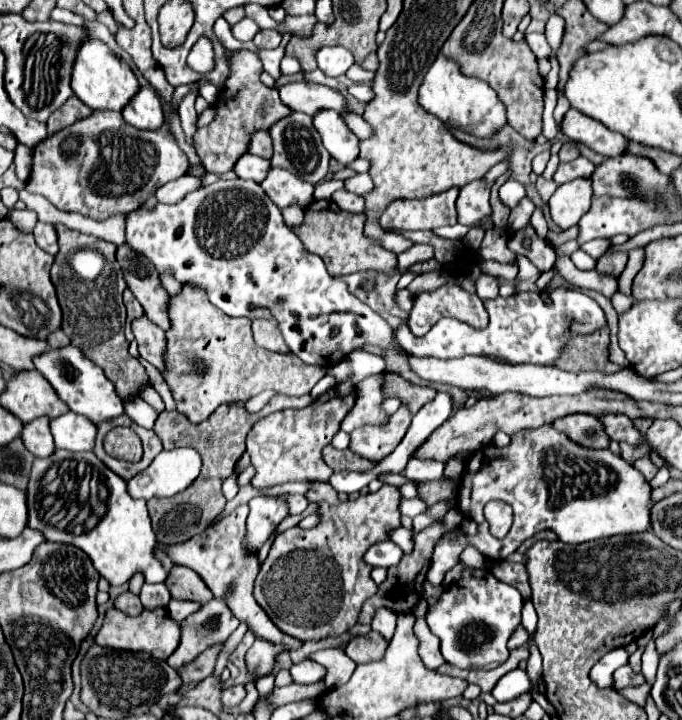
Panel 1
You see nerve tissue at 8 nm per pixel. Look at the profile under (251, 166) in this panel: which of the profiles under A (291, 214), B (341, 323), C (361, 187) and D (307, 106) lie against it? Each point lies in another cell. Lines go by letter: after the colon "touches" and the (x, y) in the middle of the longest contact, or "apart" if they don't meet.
A: apart
B: touches (248, 179)
C: apart
D: apart

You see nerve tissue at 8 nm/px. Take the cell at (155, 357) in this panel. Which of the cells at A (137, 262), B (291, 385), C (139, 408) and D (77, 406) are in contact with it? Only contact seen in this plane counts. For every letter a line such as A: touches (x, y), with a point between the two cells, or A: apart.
A: touches (154, 322)
B: touches (164, 352)
C: apart
D: apart

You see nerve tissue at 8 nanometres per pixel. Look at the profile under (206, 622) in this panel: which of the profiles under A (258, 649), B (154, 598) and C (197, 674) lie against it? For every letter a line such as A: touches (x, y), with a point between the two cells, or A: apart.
A: apart
B: apart
C: touches (200, 653)

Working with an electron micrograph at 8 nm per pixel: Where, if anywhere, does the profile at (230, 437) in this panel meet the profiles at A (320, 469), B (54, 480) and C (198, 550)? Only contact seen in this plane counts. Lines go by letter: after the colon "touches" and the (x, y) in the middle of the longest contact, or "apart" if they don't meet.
A: touches (271, 413)
B: touches (150, 522)
C: touches (187, 539)

